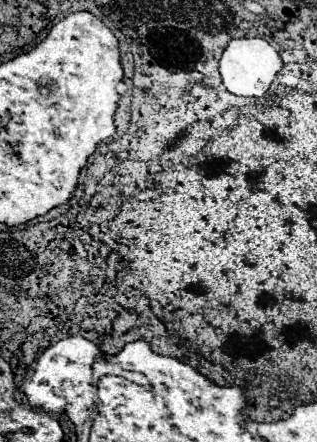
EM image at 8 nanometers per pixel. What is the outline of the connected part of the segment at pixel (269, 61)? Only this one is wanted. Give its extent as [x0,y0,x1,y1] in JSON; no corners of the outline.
[220,39,282,97]

